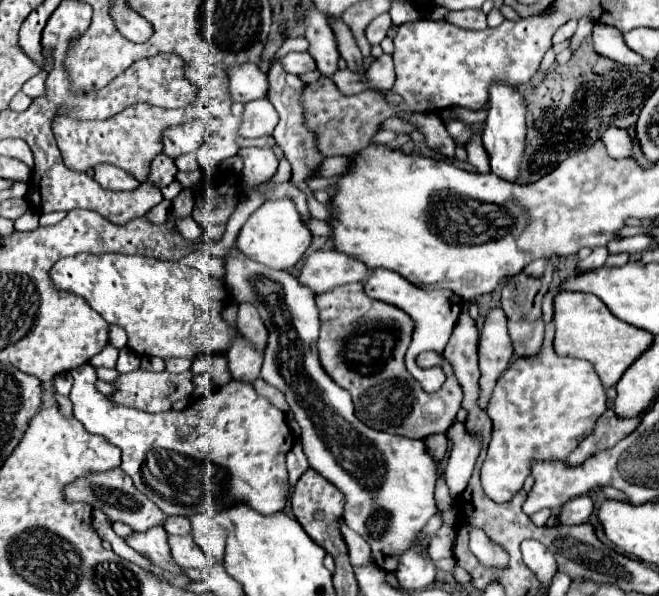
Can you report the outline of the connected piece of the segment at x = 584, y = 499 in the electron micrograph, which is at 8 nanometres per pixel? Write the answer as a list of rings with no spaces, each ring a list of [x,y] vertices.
[[[577,496],[569,500],[559,514],[561,524],[583,524],[593,512],[593,500],[589,496]]]

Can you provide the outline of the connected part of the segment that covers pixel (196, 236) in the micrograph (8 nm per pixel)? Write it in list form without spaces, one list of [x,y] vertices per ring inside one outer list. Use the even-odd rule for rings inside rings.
[[[189,216],[189,218],[183,218],[177,222],[179,226],[179,232],[183,234],[183,238],[195,242],[195,244],[201,244],[203,242],[203,230],[199,228],[199,224]]]

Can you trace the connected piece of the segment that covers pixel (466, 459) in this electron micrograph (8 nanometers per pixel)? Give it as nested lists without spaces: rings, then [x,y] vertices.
[[[453,422],[453,426],[445,432],[447,440],[451,440],[451,452],[445,466],[445,482],[449,486],[451,498],[455,500],[467,486],[473,466],[481,452],[481,440],[471,435],[461,422]]]

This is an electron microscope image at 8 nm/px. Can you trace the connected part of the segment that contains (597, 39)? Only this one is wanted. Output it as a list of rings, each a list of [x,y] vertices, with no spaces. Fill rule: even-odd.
[[[595,24],[593,46],[601,56],[607,56],[619,64],[643,64],[643,56],[629,50],[623,42],[623,34],[607,24]]]

